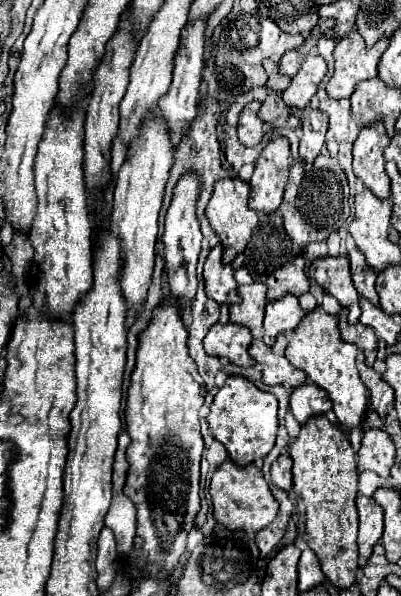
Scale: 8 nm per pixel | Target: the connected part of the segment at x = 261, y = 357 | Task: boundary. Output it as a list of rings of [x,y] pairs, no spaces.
[[[253,340],[253,344],[249,346],[249,354],[263,366],[265,384],[281,384],[287,388],[297,388],[307,378],[303,370],[291,366],[291,362],[283,354],[275,354],[263,340]]]

